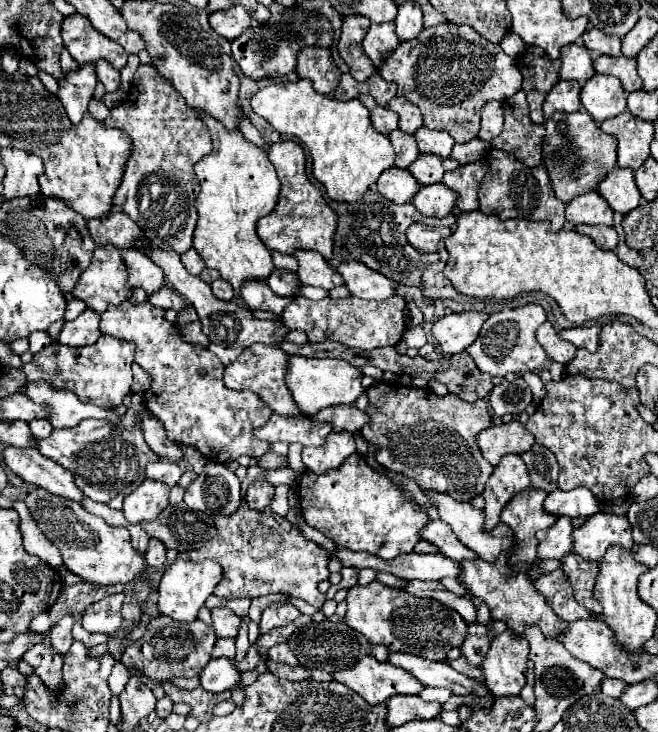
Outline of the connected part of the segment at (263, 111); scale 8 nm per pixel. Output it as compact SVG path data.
M308 79L268 85L252 97L252 109L264 117L278 133L298 137L312 153L314 177L326 187L332 201L352 203L378 181L380 173L394 165L394 147L390 139L378 133L370 123L368 109L358 101L336 101L312 89Z

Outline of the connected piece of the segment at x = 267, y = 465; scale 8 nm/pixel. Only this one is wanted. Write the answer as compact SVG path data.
M272 449L268 453L264 453L262 457L258 457L256 461L258 461L258 467L262 467L262 469L274 469L274 467L286 465L286 459L280 457L280 455L276 455Z

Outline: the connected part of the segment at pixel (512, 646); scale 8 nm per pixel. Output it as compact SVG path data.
M500 633L492 639L490 651L482 663L486 687L494 697L518 695L526 685L528 667L528 641Z

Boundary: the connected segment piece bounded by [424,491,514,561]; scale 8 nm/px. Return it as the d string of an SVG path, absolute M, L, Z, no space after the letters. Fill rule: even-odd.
M426 491L424 495L436 505L436 511L438 511L440 519L446 521L446 523L452 527L452 531L456 533L456 537L458 537L468 549L472 549L478 557L482 557L482 559L486 559L486 561L494 561L500 551L508 551L508 549L514 545L512 531L510 531L504 523L500 523L500 525L494 527L492 531L486 531L486 529L484 529L484 511L482 511L482 509L476 509L472 503L462 503L462 501L452 499L450 495L436 493L436 491Z

